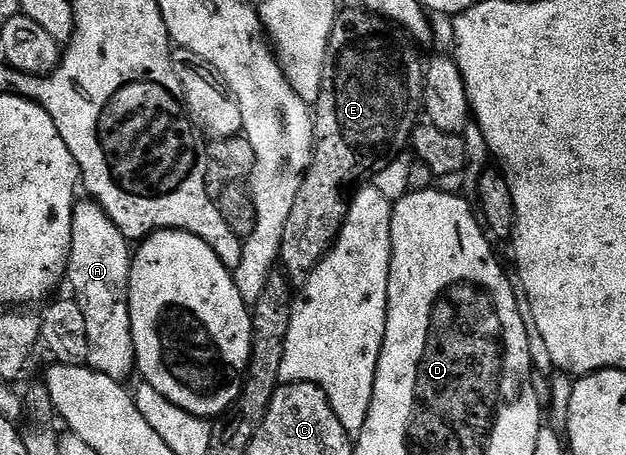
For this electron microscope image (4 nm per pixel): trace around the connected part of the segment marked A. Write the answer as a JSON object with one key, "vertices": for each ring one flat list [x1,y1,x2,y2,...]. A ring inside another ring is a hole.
{"vertices":[[84,201,75,203,71,221,71,252,67,255,65,278,83,297,81,313,85,315,88,339,93,343,89,350,91,369,123,382,137,366,135,345,131,339,131,309,127,307,133,246,96,201]]}

